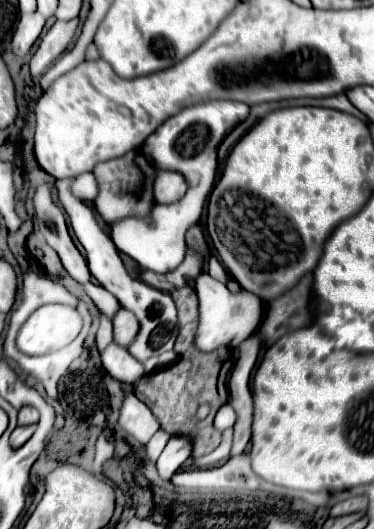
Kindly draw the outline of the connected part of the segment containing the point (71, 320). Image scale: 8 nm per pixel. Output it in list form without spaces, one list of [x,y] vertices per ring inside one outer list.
[[[42,305],[22,325],[16,345],[26,355],[46,355],[66,347],[82,329],[80,313],[70,305]]]

